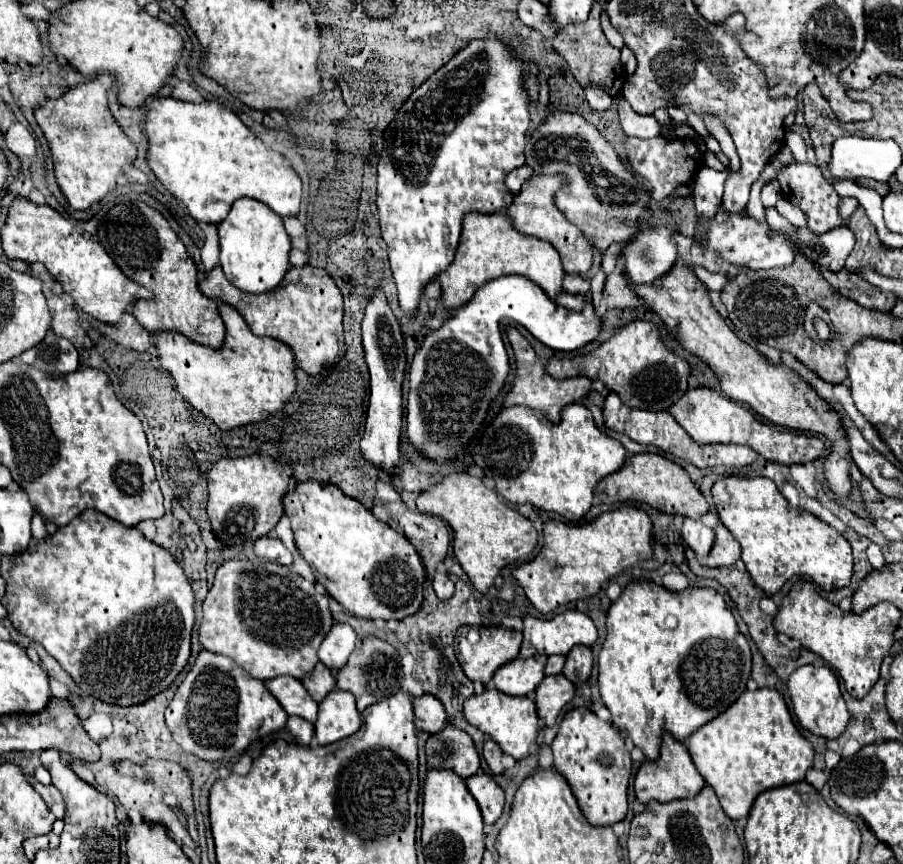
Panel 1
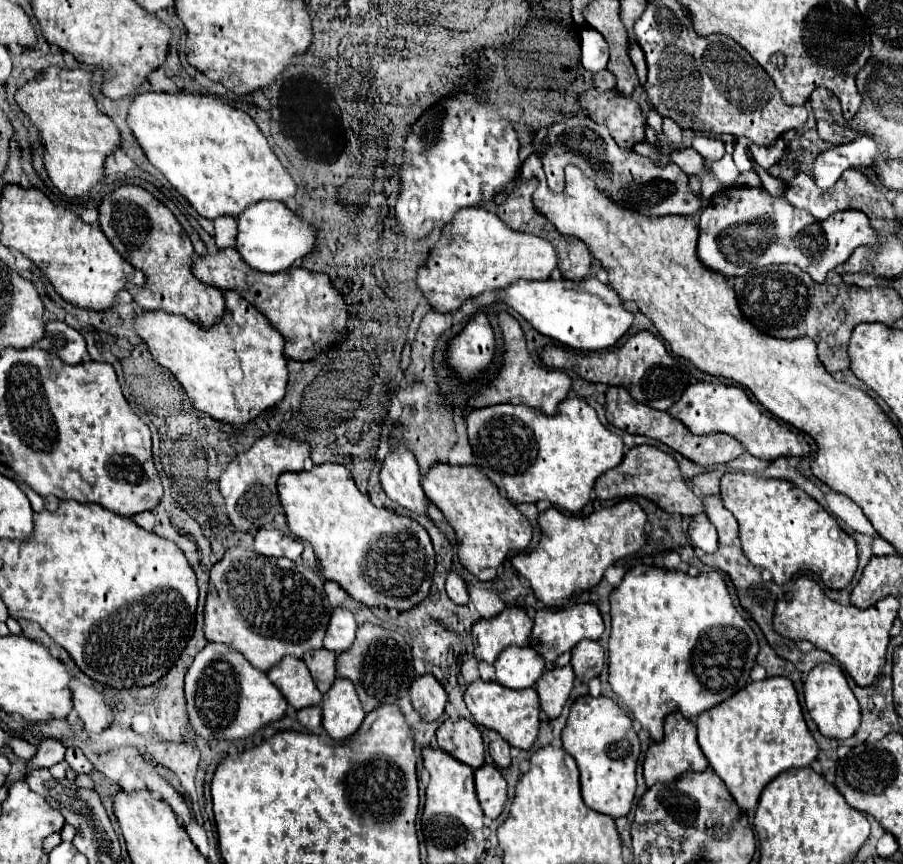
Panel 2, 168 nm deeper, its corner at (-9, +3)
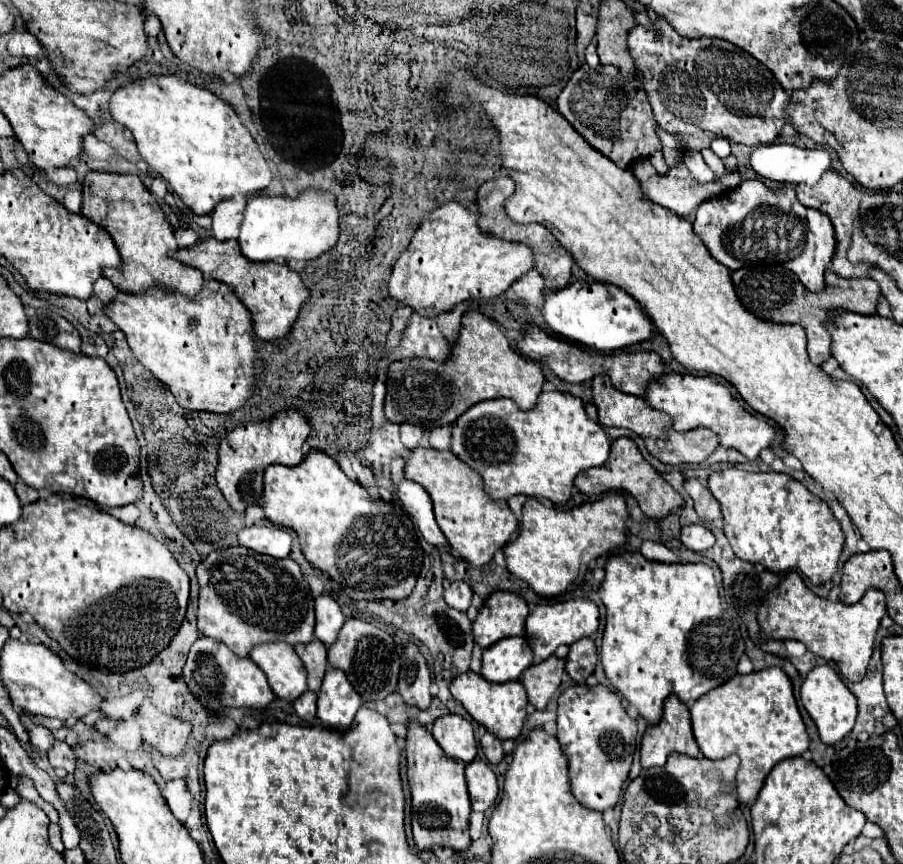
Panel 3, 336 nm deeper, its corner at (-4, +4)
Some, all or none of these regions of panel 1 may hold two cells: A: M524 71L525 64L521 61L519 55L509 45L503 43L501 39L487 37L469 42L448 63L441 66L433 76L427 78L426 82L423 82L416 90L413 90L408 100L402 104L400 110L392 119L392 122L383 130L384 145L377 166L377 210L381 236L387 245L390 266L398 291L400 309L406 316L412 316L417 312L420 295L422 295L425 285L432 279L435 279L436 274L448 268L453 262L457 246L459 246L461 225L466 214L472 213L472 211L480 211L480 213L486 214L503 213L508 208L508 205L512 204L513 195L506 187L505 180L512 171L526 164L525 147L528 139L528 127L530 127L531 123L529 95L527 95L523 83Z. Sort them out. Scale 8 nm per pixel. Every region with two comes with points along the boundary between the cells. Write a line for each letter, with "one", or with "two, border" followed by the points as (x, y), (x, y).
A: one

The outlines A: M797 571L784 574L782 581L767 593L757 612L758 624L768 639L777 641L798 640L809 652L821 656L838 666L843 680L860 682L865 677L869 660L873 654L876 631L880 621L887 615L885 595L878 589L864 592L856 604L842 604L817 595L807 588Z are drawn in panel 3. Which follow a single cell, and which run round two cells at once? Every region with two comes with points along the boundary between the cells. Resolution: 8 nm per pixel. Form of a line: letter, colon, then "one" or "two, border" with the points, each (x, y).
A: one

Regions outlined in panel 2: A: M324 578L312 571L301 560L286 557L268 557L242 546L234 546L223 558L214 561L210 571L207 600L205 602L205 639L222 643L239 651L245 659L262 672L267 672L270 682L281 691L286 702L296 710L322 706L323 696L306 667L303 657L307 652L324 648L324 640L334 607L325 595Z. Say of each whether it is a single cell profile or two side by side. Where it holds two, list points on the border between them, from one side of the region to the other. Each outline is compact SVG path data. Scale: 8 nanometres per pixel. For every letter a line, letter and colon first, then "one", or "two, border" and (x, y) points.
A: two, border (301, 660), (285, 655), (268, 672)

